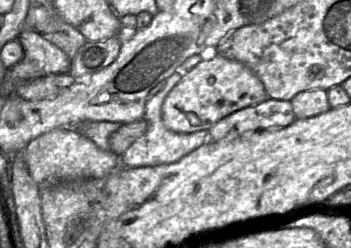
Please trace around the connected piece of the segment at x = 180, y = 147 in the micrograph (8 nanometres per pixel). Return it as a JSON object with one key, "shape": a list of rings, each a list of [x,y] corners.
{"shape":[[[174,72],[165,81],[159,82],[153,87],[145,103],[144,119],[148,128],[143,136],[135,140],[122,154],[122,164],[126,167],[143,167],[169,164],[179,161],[181,158],[197,149],[209,139],[208,130],[200,130],[193,133],[176,133],[167,129],[162,121],[162,105],[167,94],[181,80],[183,73]]]}

